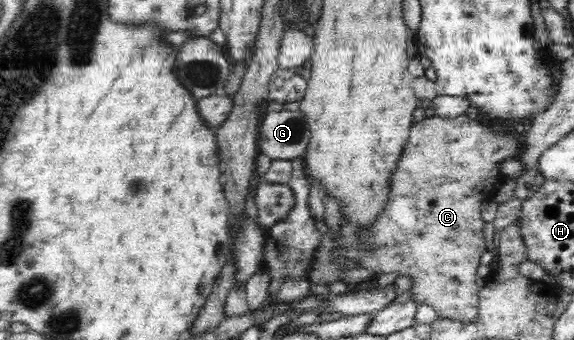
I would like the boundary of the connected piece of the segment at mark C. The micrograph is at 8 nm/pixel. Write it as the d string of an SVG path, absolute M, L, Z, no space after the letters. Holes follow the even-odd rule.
M464 114L455 118L444 119L441 117L437 117L436 115L422 118L419 121L412 121L412 125L410 125L408 139L406 139L406 145L404 145L404 149L402 149L402 155L400 155L400 159L398 163L396 163L396 167L394 167L394 171L391 174L391 181L388 183L388 200L384 203L384 209L376 215L376 219L372 221L372 229L370 231L359 231L359 229L355 229L355 227L351 227L347 221L342 221L337 230L333 230L327 223L324 217L322 219L316 221L317 230L321 233L321 242L319 248L317 249L318 253L316 257L314 257L314 265L312 271L309 273L309 283L316 285L325 285L328 286L336 281L342 281L340 275L341 270L343 268L338 266L335 263L335 250L344 251L346 260L349 260L354 264L354 268L364 268L365 270L370 270L373 272L374 280L371 282L377 282L379 279L379 275L381 274L398 274L399 276L409 277L412 282L412 287L409 290L410 294L412 294L412 300L417 305L427 304L430 305L434 310L436 310L439 318L448 318L451 319L453 323L466 323L466 322L477 322L478 321L478 313L480 307L479 301L479 293L480 289L476 286L477 280L477 270L479 267L479 259L483 253L485 253L488 249L486 246L486 242L484 240L484 234L482 231L482 225L484 225L484 220L482 219L480 213L480 207L482 207L482 201L485 201L486 193L484 191L492 191L494 187L492 187L492 183L496 183L496 181L500 181L500 175L498 175L498 163L500 161L504 161L504 159L516 158L516 155L520 152L520 145L523 145L524 139L518 139L518 135L512 135L512 133L498 133L498 131L494 131L494 129L490 129L490 127L486 127L486 125L482 125L480 121L474 121L474 119L468 119L468 117ZM364 240L368 240L368 242L372 242L370 245L371 253L363 251L363 247L361 247L361 243Z

